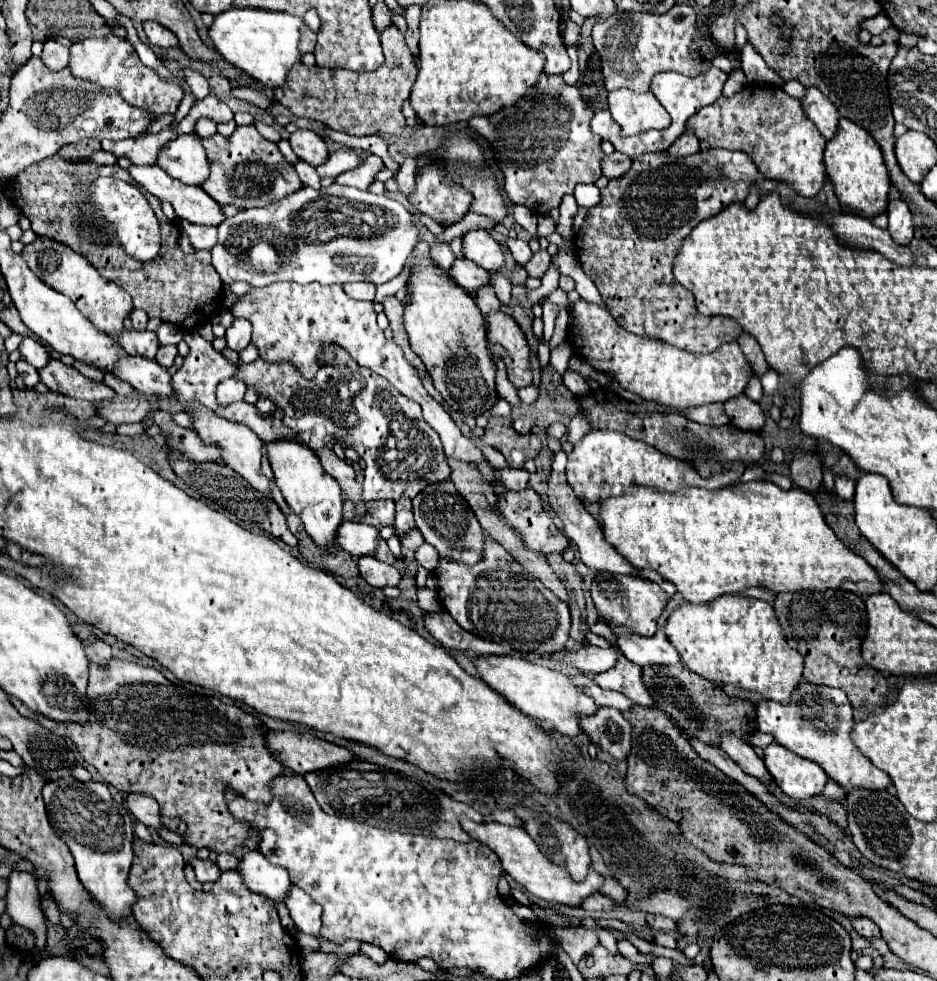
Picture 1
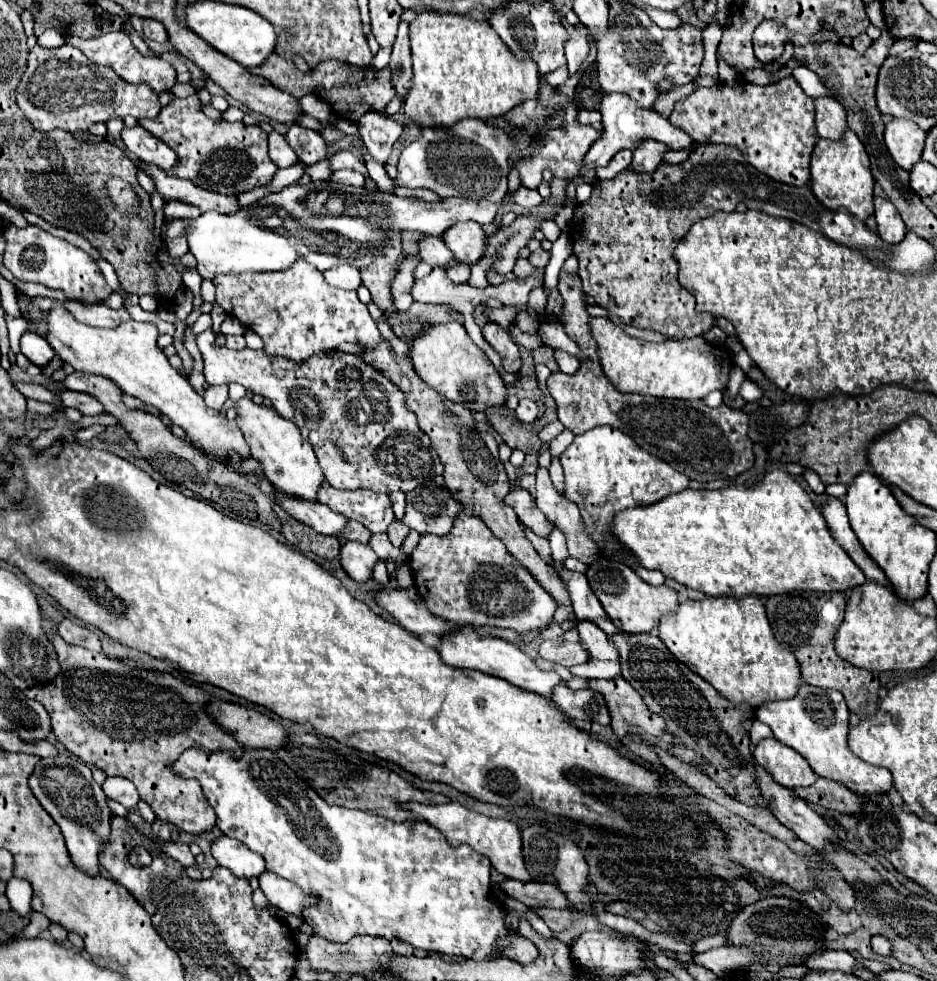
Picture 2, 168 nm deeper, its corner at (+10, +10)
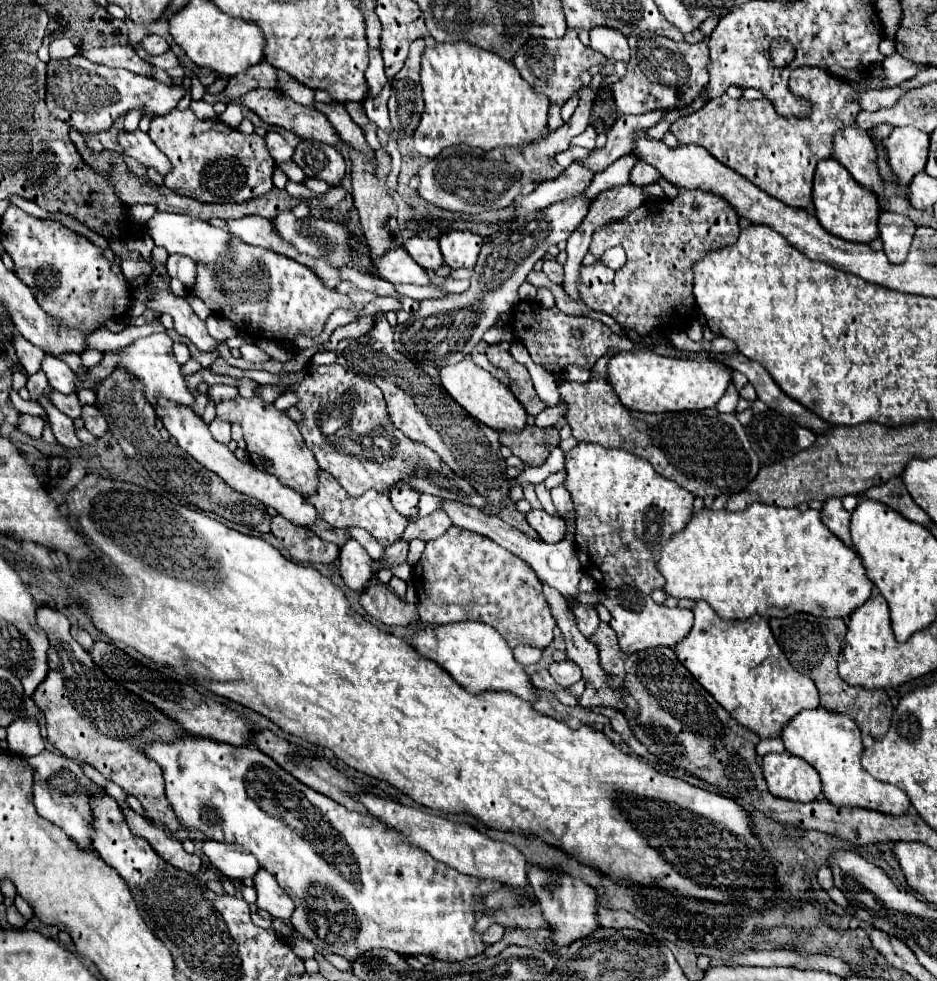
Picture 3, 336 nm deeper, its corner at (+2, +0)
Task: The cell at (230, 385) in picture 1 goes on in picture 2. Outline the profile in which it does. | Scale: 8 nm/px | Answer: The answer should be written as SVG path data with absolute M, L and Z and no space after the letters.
M210 386L206 392L204 392L204 400L210 408L216 408L216 410L222 410L224 402L228 400L228 386Z

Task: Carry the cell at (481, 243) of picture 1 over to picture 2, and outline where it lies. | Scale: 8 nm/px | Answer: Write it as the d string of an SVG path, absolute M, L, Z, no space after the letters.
M468 220L468 222L456 222L452 228L448 228L442 236L446 246L452 250L458 262L464 264L476 264L486 250L486 234L480 224Z

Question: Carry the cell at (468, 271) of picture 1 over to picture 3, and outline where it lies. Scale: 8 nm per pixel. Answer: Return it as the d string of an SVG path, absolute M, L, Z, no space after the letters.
M414 236L414 238L406 240L404 248L424 270L436 270L436 268L440 268L444 264L438 240L434 240L434 238Z

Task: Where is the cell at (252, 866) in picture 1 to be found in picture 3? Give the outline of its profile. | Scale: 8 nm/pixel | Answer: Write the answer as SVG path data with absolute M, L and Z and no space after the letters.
M206 840L202 846L202 852L216 870L224 872L228 878L234 878L234 880L252 878L260 868L256 858L250 852L240 850L240 846L236 844Z

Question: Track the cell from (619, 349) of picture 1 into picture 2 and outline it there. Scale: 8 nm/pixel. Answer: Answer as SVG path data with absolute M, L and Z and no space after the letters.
M590 316L588 326L592 338L596 340L602 370L620 392L648 394L656 398L702 400L712 390L726 390L732 370L732 356L726 348L706 342L702 336L654 344L624 334L610 320L600 316Z

